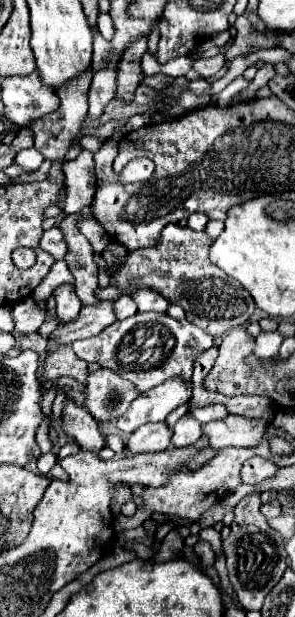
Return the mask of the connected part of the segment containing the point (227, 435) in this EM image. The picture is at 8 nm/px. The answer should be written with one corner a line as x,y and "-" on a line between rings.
227,416
223,420
203,424
203,434
207,436
211,448
221,450
225,446
255,446
261,442
267,428
269,428
267,420

